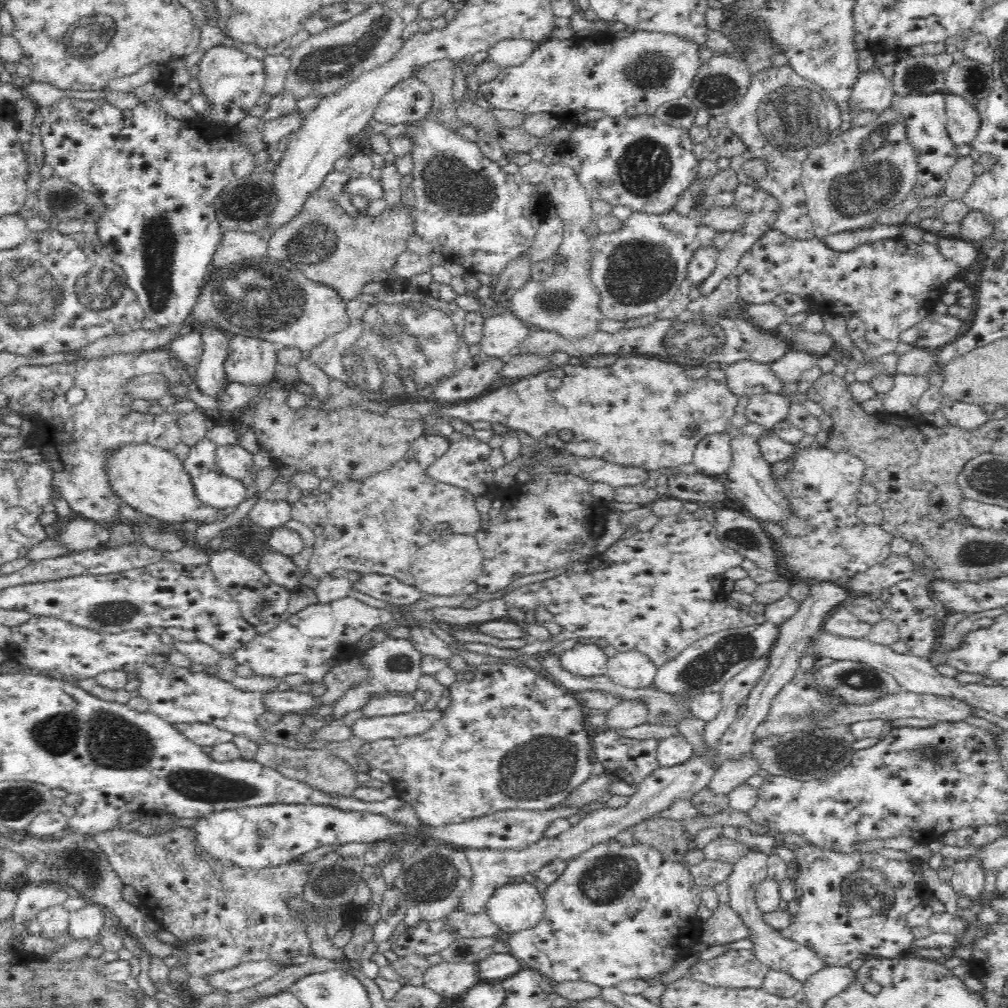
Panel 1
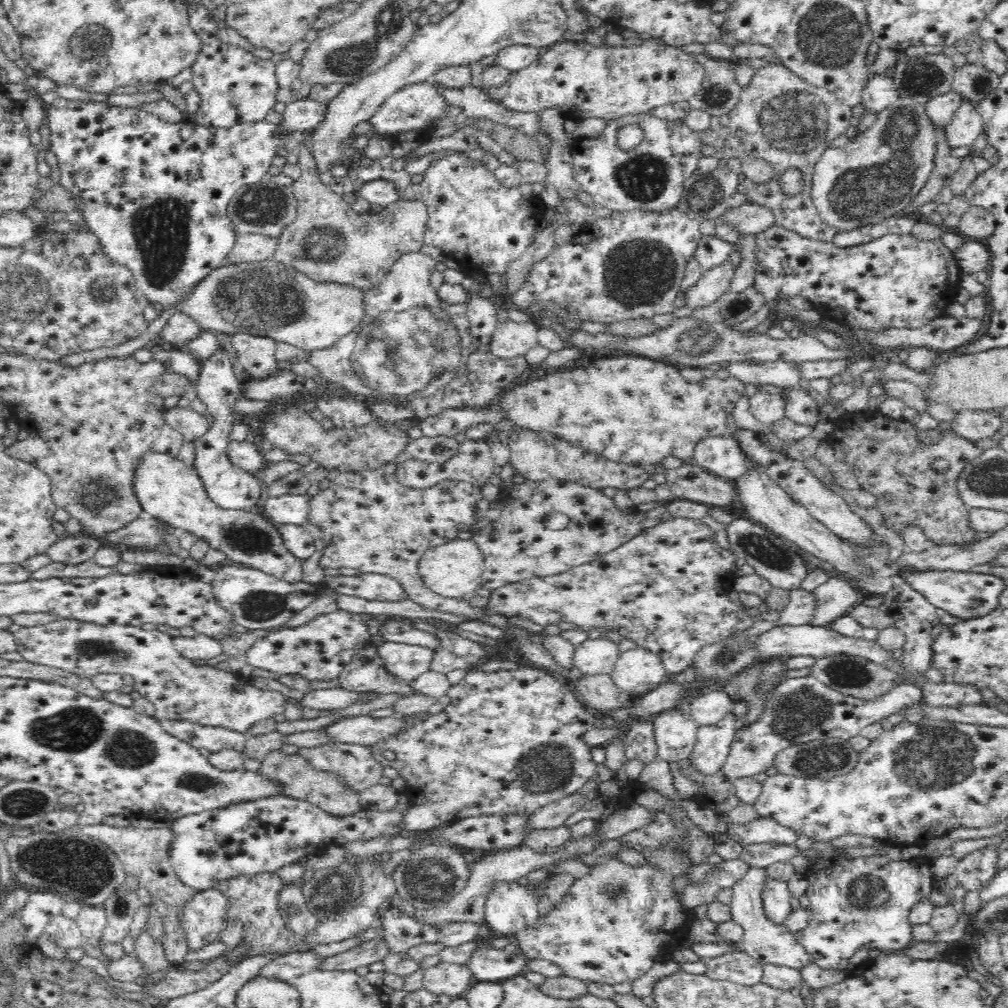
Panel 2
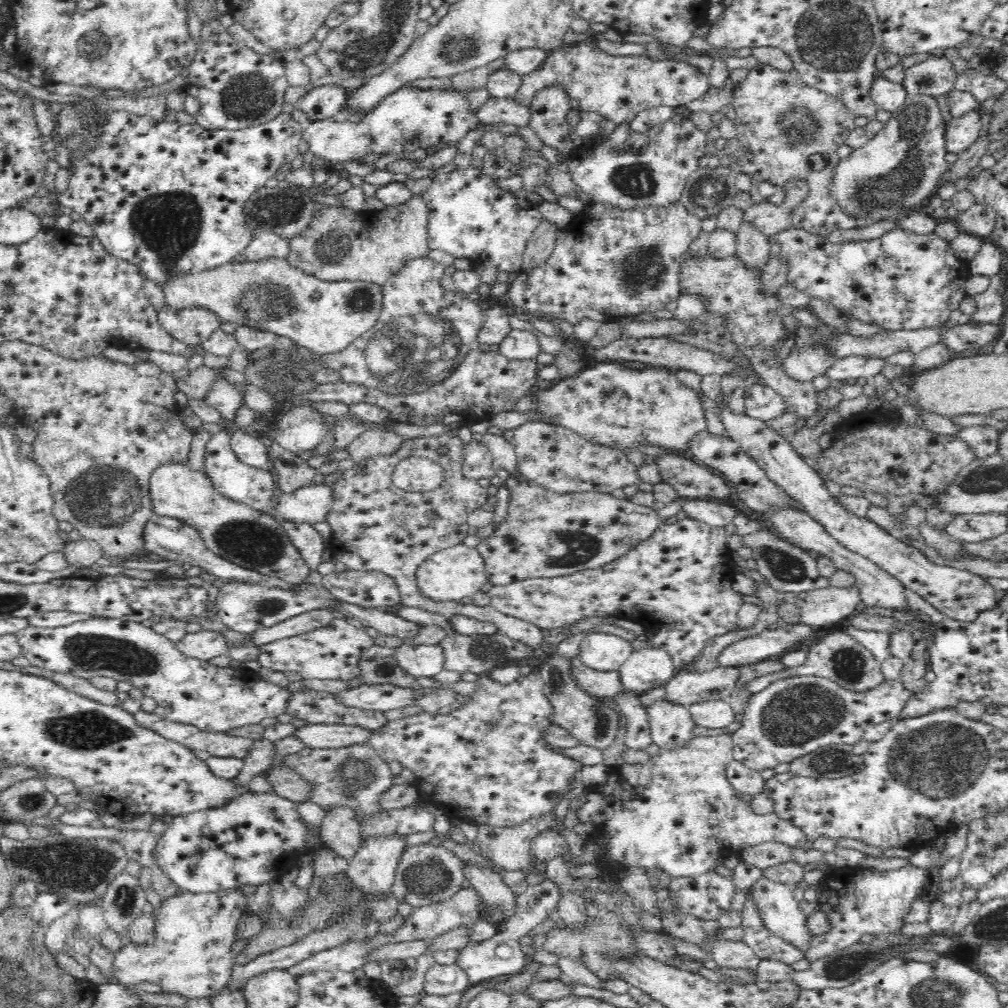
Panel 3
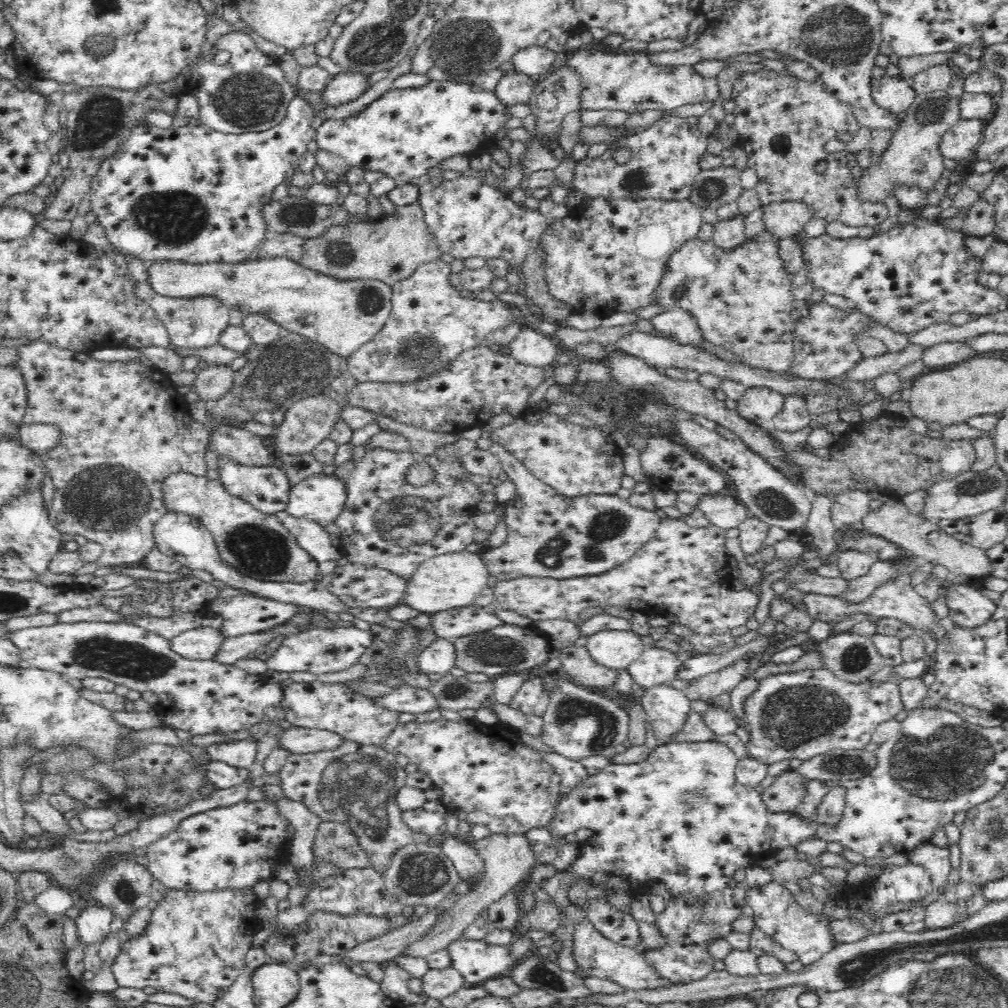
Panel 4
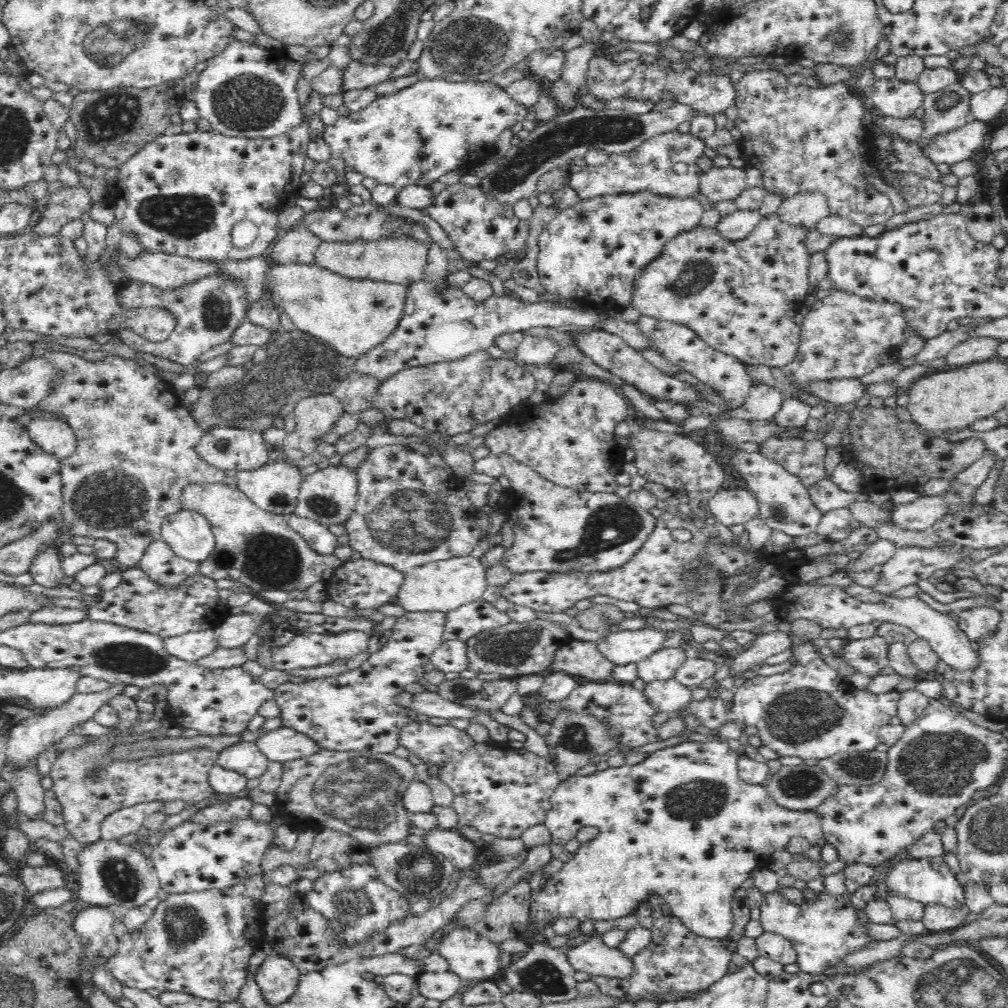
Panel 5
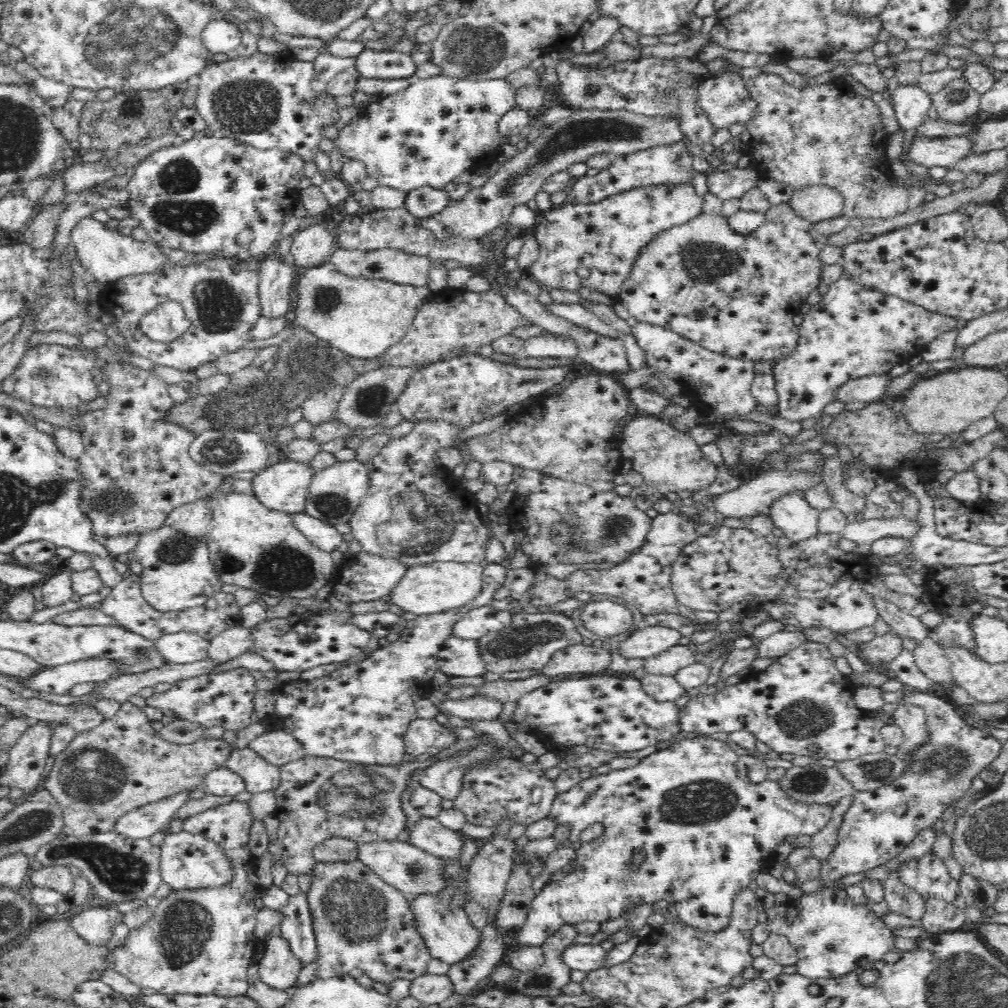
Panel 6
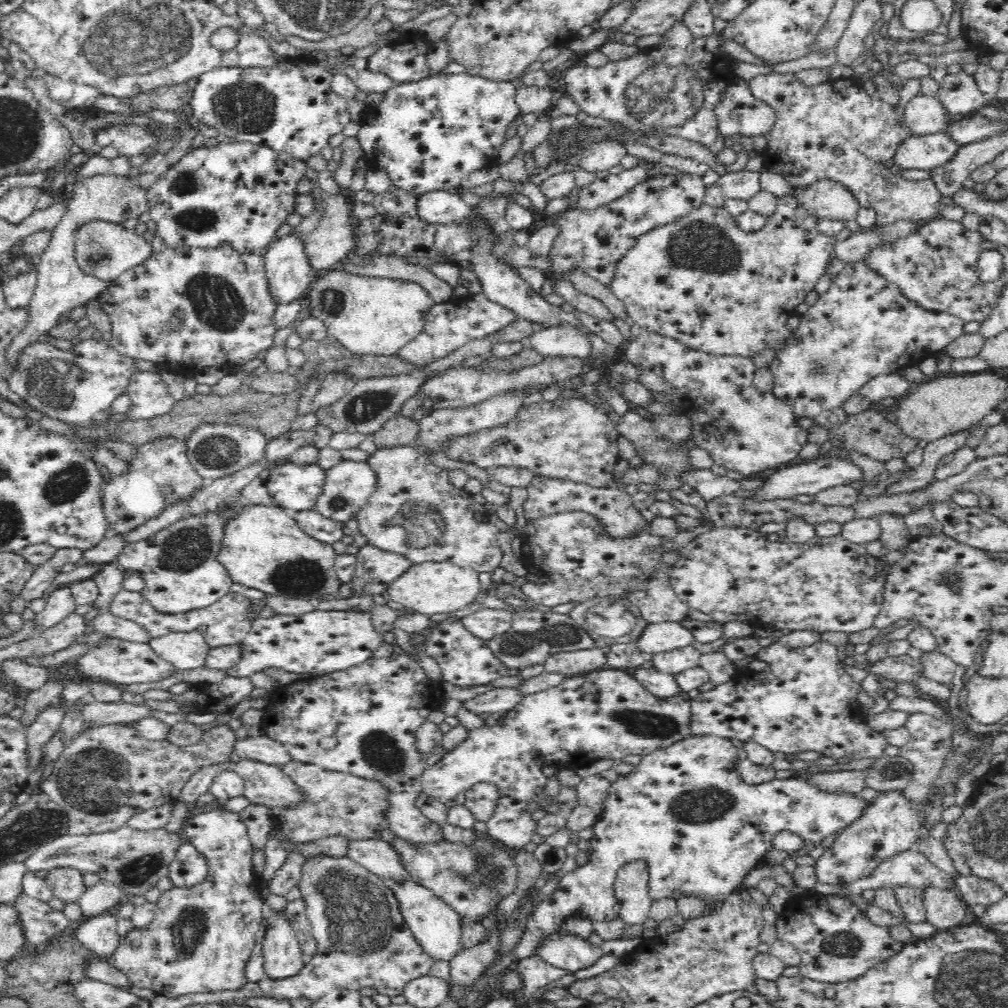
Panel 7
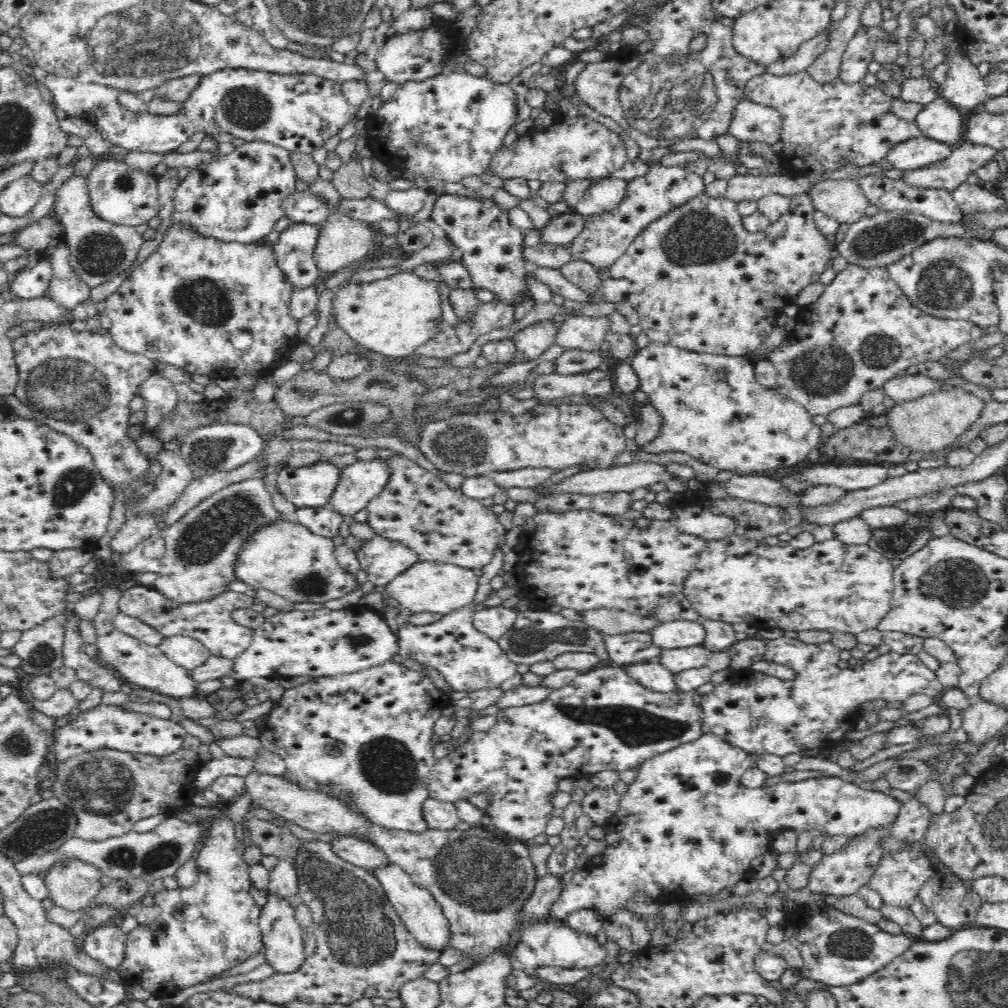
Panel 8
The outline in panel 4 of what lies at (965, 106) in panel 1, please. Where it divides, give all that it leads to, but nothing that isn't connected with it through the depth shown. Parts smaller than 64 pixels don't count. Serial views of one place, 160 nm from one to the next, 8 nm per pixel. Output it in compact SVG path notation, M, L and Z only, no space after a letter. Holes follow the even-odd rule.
M961 119L942 136L940 152L944 157L956 161L967 158L983 137L983 128L982 119Z

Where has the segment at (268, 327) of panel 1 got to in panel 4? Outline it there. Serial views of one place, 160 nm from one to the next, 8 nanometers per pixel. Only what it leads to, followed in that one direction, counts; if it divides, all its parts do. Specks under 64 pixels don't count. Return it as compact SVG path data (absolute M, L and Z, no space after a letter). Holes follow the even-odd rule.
M286 257L241 263L186 264L158 260L147 265L148 282L164 297L213 297L230 312L264 315L280 326L279 337L298 334L341 357L370 342L386 324L392 310L391 286L376 279L345 280L324 276Z

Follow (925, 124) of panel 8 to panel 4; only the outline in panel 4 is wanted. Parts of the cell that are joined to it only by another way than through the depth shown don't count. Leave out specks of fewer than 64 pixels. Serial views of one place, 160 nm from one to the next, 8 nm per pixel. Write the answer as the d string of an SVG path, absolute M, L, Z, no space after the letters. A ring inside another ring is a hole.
M885 74L873 78L871 95L878 106L897 116L907 110L917 93L909 80Z

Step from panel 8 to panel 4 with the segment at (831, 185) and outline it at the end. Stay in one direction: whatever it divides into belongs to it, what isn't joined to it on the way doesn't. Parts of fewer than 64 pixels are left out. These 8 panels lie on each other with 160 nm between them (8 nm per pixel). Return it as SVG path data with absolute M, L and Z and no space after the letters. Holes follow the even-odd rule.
M784 201L761 206L763 224L774 238L791 238L802 232L811 219L810 211L802 202Z

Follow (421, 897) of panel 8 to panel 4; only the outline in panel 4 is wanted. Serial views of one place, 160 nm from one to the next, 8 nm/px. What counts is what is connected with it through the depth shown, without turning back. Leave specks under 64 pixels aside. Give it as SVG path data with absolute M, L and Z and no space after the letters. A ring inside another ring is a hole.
M483 938L454 940L448 950L452 957L451 966L464 975L466 986L478 986L520 962L512 956L511 944L491 945Z

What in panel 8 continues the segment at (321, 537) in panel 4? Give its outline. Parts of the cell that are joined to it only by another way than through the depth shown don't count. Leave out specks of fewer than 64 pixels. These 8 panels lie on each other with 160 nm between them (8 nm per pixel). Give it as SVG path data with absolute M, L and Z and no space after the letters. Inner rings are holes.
M328 504L316 508L302 508L295 511L297 520L316 536L331 538L338 536L343 516L334 512Z

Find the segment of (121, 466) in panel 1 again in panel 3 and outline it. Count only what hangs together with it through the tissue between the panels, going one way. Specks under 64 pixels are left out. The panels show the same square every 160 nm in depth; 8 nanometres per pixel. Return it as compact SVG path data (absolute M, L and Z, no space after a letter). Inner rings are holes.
M165 462L151 470L147 484L149 484L147 490L149 490L153 514L169 516L190 526L200 535L204 546L216 556L221 556L238 566L256 570L260 574L281 578L284 582L288 582L288 585L302 584L309 575L311 569L299 556L299 552L287 537L287 532L273 516L224 498L216 492L206 473L195 471L182 462Z

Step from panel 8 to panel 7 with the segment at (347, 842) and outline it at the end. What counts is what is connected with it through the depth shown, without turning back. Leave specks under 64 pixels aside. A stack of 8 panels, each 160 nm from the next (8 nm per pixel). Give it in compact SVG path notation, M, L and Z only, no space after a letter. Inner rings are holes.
M380 839L352 841L348 857L370 872L396 882L411 880L397 848Z

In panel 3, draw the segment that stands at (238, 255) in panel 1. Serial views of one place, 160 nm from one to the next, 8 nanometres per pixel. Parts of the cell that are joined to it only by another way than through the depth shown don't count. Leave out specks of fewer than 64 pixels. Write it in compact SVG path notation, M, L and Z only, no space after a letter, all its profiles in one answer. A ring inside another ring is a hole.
M270 231L253 235L239 259L257 261L269 258L285 259L289 251L289 239Z

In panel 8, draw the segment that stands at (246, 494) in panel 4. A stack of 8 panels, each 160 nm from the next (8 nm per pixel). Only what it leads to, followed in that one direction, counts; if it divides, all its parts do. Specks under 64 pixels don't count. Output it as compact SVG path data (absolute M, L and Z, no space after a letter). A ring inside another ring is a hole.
M320 461L303 467L287 464L278 472L277 491L298 509L328 504L338 482L339 470L331 461Z

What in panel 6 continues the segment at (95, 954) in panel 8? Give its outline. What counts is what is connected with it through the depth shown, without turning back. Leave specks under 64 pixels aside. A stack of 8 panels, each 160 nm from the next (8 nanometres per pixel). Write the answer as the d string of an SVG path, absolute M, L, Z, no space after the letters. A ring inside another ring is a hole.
M86 906L70 920L74 931L91 945L104 949L117 926L117 908Z

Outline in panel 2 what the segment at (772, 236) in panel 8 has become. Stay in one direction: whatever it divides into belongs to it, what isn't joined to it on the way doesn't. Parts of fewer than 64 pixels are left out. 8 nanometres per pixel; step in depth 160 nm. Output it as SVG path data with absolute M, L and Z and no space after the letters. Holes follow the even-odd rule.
M799 386L785 388L783 393L786 399L785 417L792 422L814 427L818 424L818 412L816 402L806 390Z

